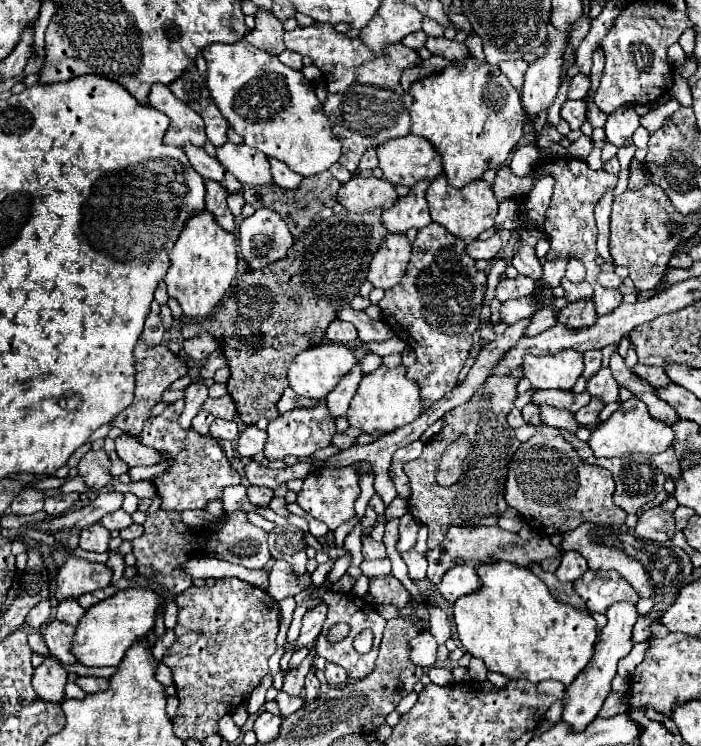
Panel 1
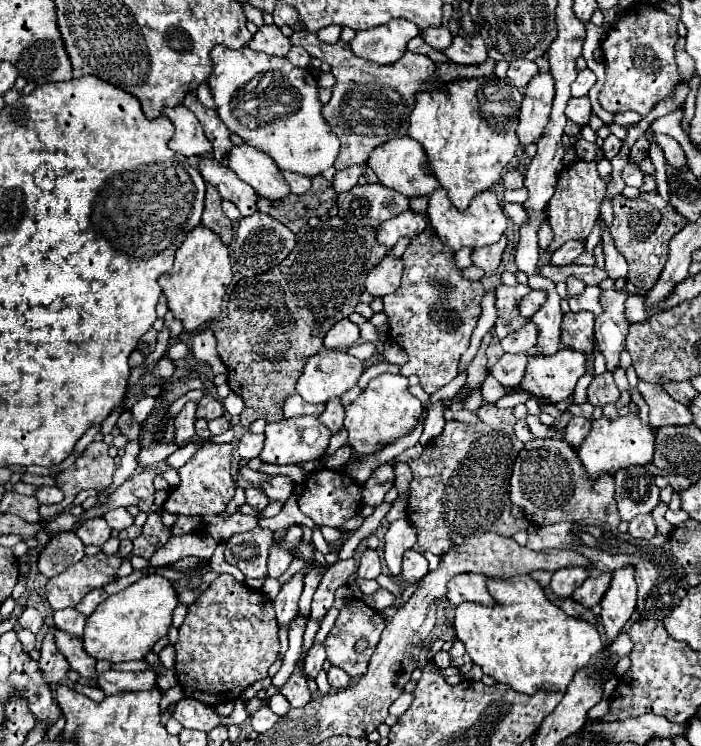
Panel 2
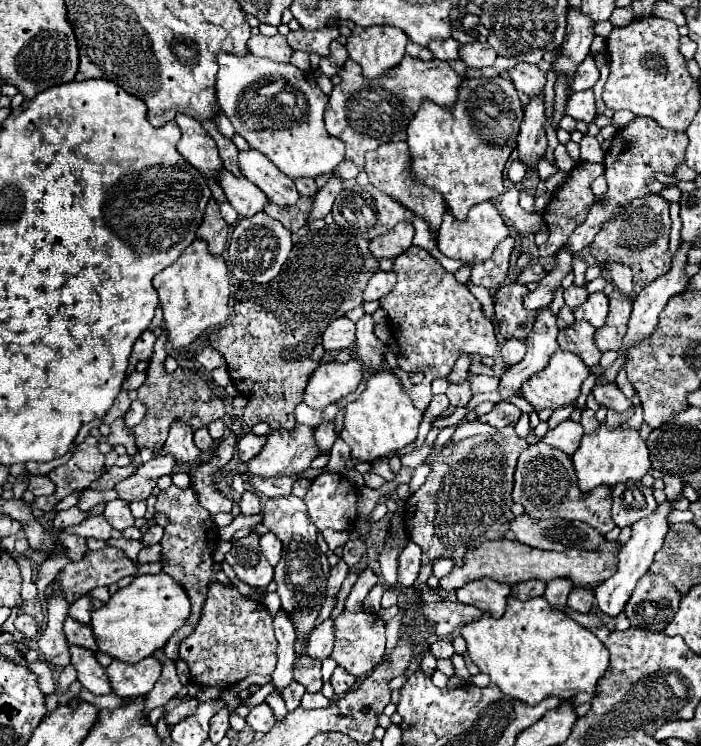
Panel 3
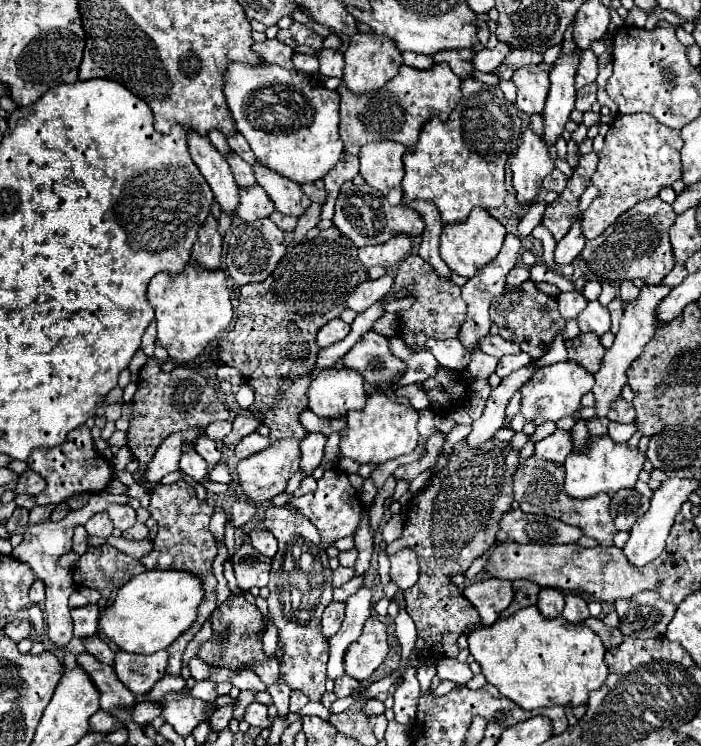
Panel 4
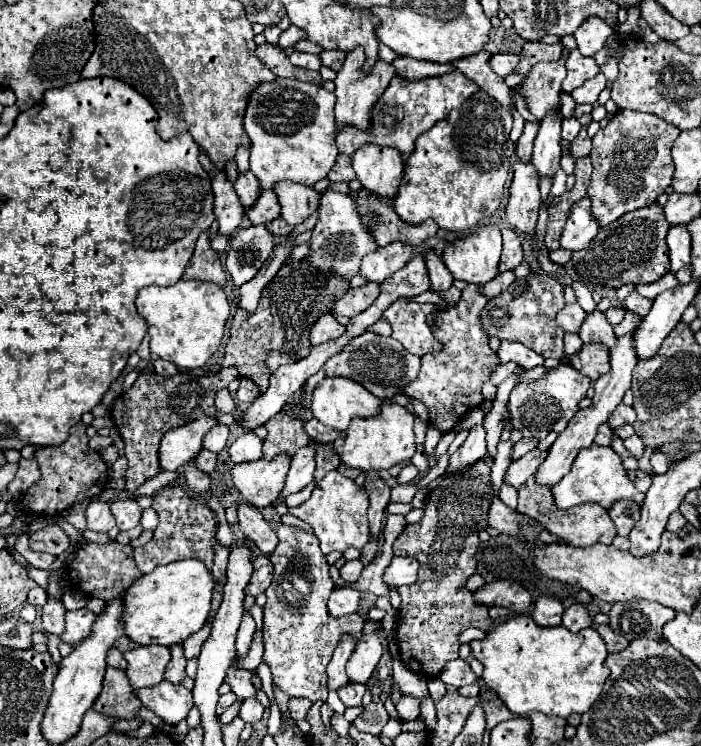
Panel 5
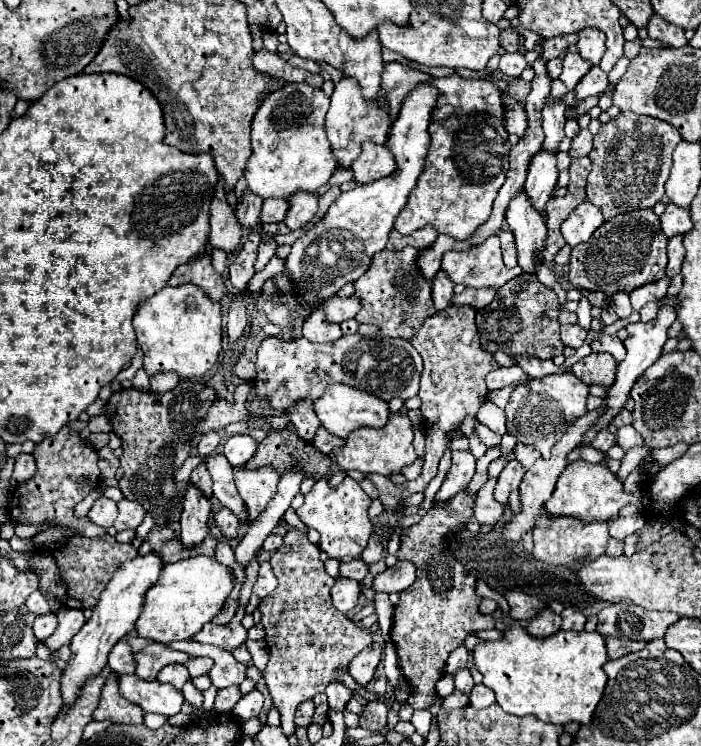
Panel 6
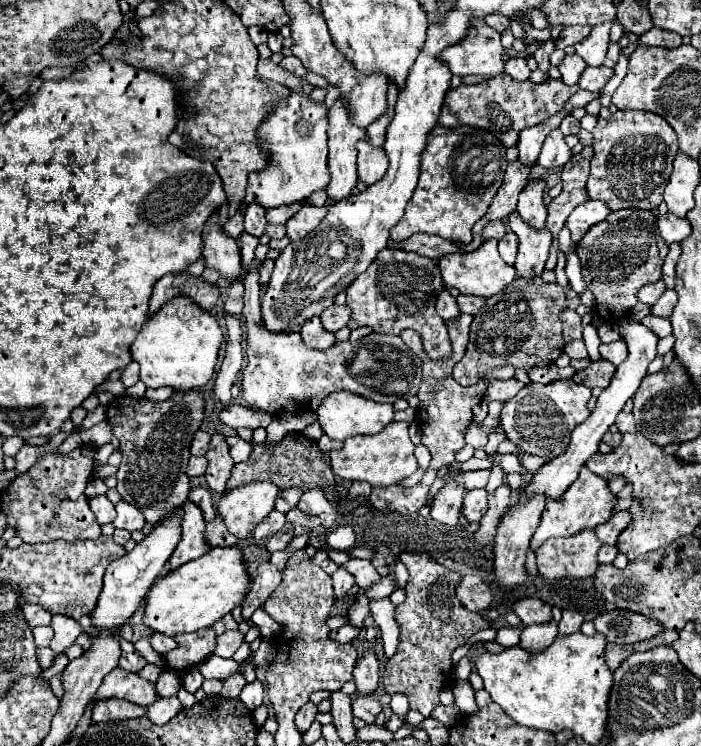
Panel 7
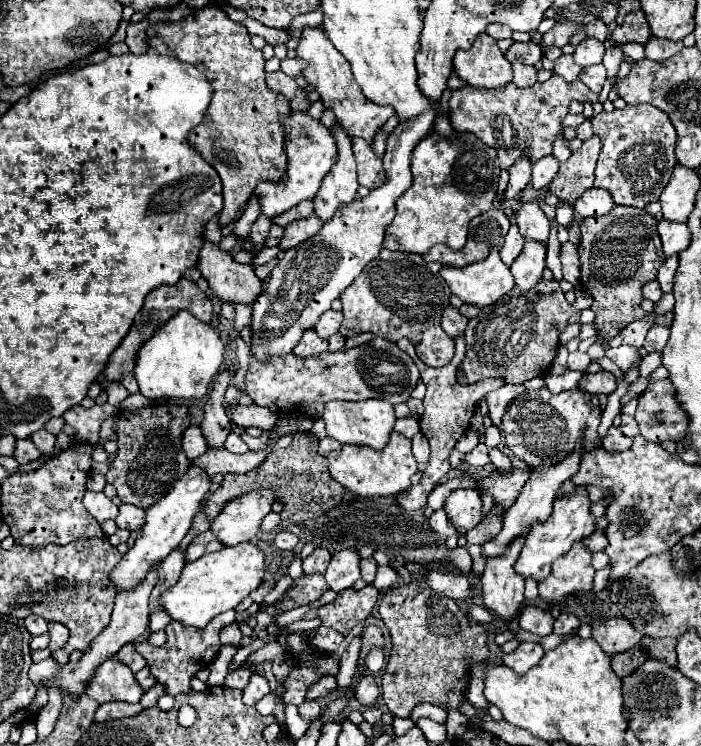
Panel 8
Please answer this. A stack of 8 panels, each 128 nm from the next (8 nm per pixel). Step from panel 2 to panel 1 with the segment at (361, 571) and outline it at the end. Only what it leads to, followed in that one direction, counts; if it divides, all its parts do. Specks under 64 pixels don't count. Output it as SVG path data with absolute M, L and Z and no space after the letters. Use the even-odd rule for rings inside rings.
M368 534L362 536L362 554L366 560L376 560L376 558L384 558L386 556L386 548L382 542L372 540Z

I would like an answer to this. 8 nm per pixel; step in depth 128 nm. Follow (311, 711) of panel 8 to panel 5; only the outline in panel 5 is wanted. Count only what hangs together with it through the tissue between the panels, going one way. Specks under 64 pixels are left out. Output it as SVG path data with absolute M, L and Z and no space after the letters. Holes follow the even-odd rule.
M290 698L290 702L288 702L288 712L290 712L290 716L298 722L298 720L302 720L302 718L306 716L306 712L308 712L310 706L312 706L312 702L310 702L308 698Z

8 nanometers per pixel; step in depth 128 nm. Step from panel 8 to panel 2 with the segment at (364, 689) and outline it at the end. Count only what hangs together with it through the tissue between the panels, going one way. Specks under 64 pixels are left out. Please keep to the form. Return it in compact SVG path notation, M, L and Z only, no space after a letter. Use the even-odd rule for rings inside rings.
M354 598L354 600L350 600L350 602L346 602L346 604L340 608L340 614L338 614L338 618L336 618L334 628L330 630L328 638L324 640L324 648L326 648L326 658L328 658L328 662L330 662L332 666L342 668L342 670L344 670L348 676L352 676L352 678L364 676L364 672L366 672L366 668L368 668L368 660L370 660L370 656L374 654L374 650L376 650L376 646L378 646L378 640L380 640L382 630L384 630L384 618L382 618L374 608L366 606L364 600L356 600L356 598ZM360 638L368 640L368 644L370 644L364 652L356 652L356 650L354 650L354 644L356 644Z

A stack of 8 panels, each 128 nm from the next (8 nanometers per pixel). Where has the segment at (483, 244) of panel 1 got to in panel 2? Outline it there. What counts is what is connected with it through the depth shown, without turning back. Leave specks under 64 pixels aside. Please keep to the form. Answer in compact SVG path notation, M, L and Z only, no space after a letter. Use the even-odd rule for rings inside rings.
M502 236L496 244L484 246L484 248L474 248L472 250L472 264L480 266L484 272L496 272L502 260L502 252L506 248L506 236Z

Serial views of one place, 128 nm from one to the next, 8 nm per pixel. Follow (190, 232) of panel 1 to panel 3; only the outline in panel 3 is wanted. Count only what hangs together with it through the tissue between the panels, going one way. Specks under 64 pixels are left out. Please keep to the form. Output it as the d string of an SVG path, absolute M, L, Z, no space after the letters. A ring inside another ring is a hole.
M196 238L178 260L154 276L154 288L160 296L164 310L164 322L168 330L168 342L182 350L192 344L204 330L216 326L228 318L228 268L222 256L212 256L208 244Z

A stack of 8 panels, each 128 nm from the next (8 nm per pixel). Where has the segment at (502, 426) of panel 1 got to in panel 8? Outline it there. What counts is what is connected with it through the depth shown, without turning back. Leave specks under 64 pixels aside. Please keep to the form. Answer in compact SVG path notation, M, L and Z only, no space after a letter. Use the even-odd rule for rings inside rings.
M406 562L404 566L414 576L412 584L400 590L388 590L378 606L380 618L392 636L392 652L382 676L384 704L394 716L401 718L409 717L420 703L460 708L470 680L464 658L470 656L472 662L486 662L486 628L472 620L452 598L420 584L420 578L430 572L424 564Z

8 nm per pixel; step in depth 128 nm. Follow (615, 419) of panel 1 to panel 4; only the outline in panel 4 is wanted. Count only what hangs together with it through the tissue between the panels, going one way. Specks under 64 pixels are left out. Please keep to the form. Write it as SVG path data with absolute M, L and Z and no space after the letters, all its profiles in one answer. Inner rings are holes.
M590 436L586 452L572 452L564 462L566 468L566 492L572 498L590 498L600 492L614 496L620 488L634 488L646 456L638 448L630 448L626 442L616 444L610 436Z

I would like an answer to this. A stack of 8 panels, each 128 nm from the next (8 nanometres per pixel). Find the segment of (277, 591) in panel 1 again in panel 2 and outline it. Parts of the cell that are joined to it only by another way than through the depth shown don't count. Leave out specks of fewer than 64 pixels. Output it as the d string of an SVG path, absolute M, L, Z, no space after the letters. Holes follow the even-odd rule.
M272 544L270 558L268 558L268 576L280 578L288 570L290 562L292 562L292 556L288 556L288 552L284 552L282 548L276 548L276 544Z

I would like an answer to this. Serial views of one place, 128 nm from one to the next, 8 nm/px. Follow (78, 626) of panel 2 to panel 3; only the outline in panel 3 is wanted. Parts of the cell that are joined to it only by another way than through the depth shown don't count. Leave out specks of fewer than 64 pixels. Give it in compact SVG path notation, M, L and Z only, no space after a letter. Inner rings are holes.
M66 616L66 620L64 620L64 634L66 634L66 638L68 638L70 644L78 644L78 646L84 646L84 648L92 648L94 652L98 650L96 644L94 644L94 634L92 634L90 626L80 624L72 616Z

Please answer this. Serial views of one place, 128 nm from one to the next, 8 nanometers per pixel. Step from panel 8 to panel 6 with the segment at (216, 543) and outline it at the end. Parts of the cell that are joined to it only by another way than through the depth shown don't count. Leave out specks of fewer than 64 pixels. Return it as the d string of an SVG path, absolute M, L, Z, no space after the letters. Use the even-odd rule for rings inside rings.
M220 508L216 512L216 524L222 530L224 538L236 538L240 532L240 520L236 520L236 516L228 510L228 508Z

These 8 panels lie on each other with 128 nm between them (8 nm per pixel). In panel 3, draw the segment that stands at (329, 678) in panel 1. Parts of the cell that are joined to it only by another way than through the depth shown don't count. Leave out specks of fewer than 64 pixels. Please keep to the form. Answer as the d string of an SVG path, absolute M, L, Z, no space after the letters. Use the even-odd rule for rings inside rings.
M336 668L334 672L332 672L332 678L330 678L330 684L332 684L332 688L334 688L334 692L338 694L338 696L342 696L342 694L346 694L354 684L356 684L356 678L352 676L352 674L348 674L346 670L342 670L342 668Z

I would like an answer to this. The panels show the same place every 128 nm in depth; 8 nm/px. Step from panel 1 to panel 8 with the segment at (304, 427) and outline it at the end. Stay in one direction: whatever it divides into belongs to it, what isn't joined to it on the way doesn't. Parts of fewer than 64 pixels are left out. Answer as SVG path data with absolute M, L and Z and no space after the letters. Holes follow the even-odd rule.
M260 488L230 500L220 516L212 520L212 532L224 546L250 542L260 530L264 516L272 510L274 500L276 494L270 488Z

